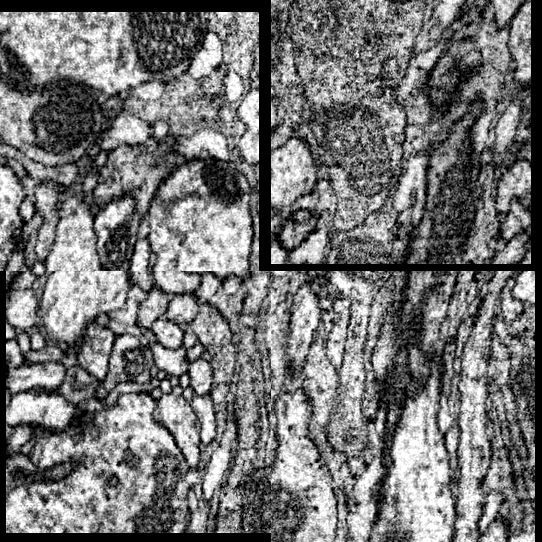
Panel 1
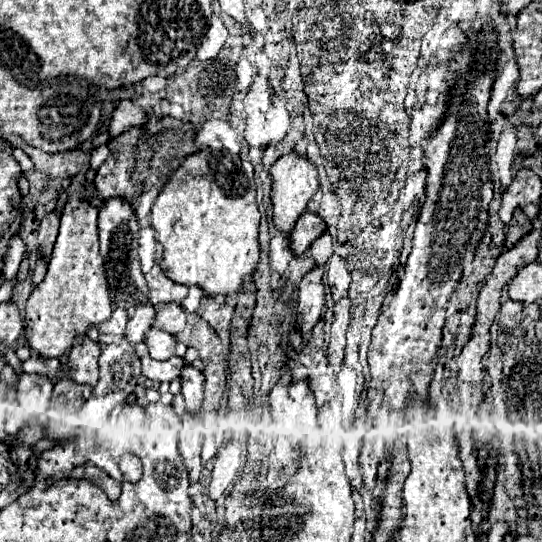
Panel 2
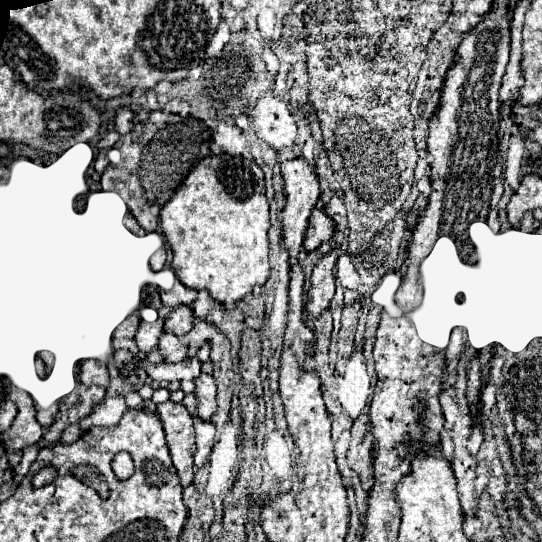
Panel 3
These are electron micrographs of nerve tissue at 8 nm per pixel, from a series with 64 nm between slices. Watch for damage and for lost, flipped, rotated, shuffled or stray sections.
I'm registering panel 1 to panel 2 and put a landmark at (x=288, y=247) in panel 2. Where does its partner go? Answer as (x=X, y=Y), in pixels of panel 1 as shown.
(x=284, y=241)

